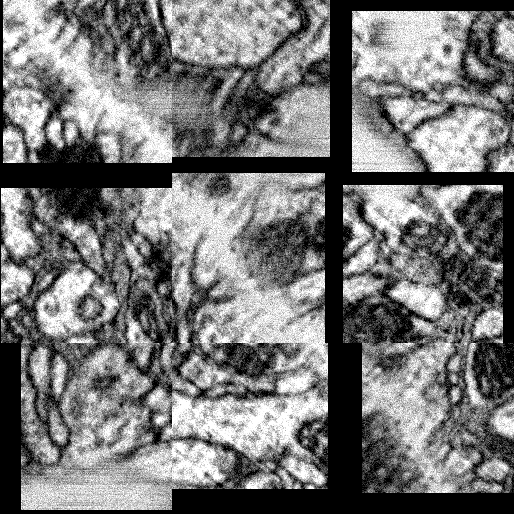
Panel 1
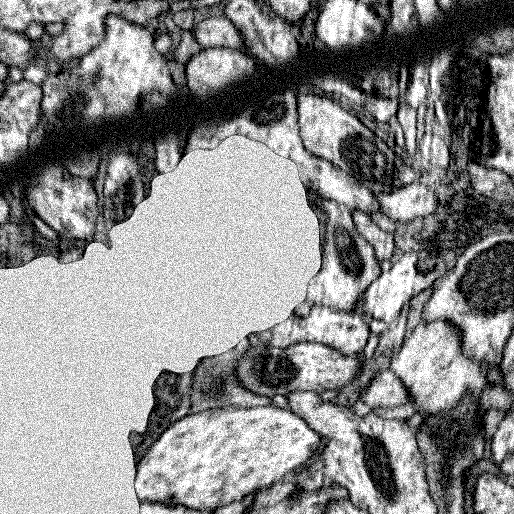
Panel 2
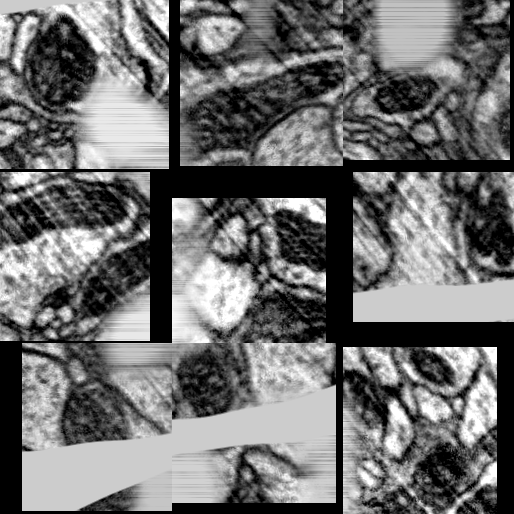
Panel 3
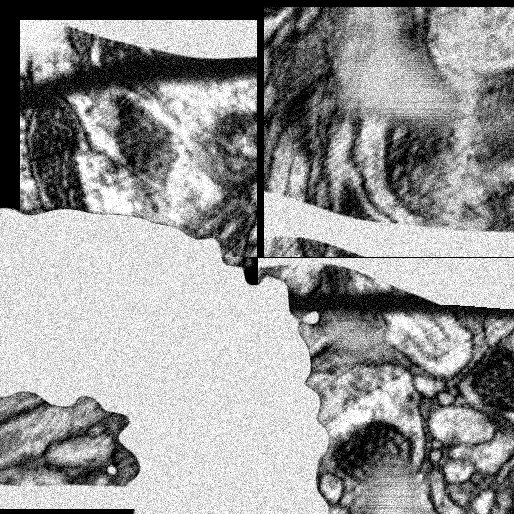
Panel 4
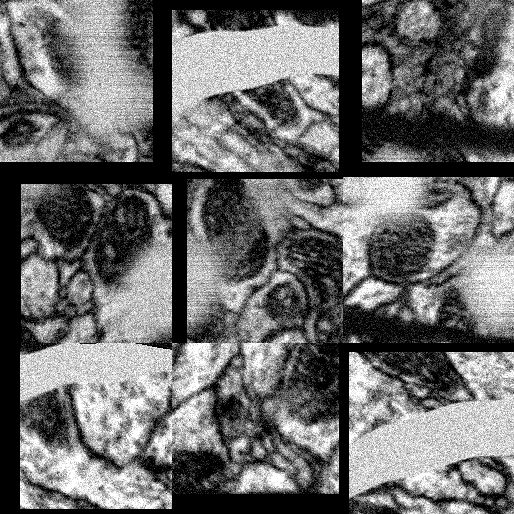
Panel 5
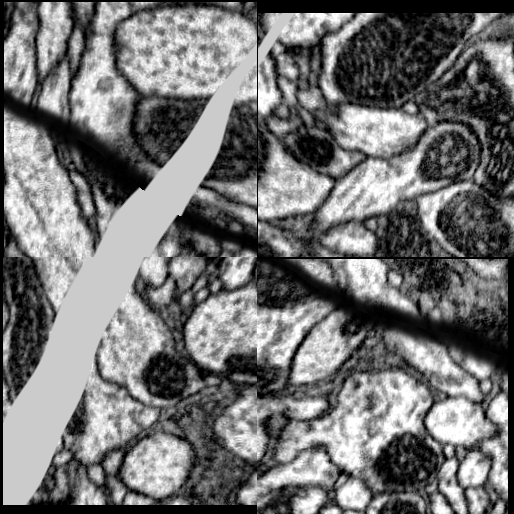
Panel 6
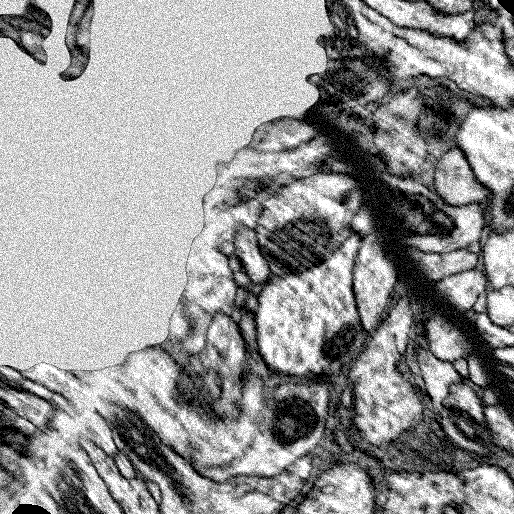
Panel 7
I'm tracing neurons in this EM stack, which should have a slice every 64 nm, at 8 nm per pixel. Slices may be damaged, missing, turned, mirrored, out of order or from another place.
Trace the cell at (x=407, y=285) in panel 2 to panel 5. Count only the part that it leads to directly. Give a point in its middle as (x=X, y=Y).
(x=508, y=206)

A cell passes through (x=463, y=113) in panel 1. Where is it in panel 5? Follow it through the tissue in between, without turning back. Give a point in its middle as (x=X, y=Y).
(x=264, y=346)

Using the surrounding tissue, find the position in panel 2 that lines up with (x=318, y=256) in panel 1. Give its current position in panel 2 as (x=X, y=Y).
(x=342, y=224)

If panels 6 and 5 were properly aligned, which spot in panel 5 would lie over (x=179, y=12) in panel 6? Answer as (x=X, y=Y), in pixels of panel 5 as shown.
(x=153, y=423)

